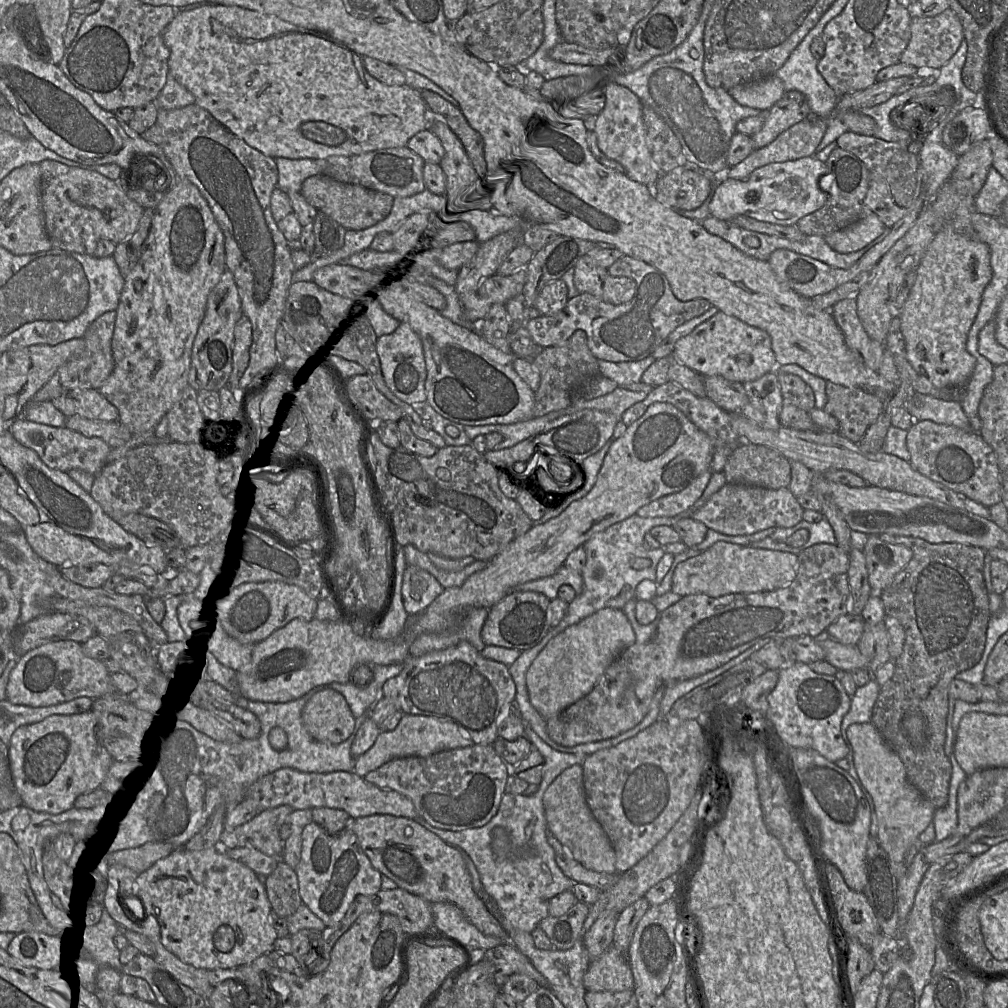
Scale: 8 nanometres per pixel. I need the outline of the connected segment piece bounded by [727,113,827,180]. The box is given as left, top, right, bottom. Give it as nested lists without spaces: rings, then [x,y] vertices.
[[[812,116],[781,133],[770,144],[754,150],[742,162],[729,168],[727,178],[746,179],[757,168],[770,163],[798,160],[815,155],[827,129],[827,119]]]

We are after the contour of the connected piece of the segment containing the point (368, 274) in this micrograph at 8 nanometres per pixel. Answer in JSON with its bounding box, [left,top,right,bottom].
[313,263,372,297]

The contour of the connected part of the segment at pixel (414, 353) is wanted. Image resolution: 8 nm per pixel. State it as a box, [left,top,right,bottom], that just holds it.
[376,323,427,409]

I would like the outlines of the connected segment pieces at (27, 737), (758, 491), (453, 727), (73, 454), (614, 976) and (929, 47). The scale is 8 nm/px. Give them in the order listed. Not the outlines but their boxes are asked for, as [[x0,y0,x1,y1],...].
[[9,711,113,814],[689,483,805,535],[354,714,474,777],[9,418,110,476],[583,944,634,992],[900,8,964,69]]

